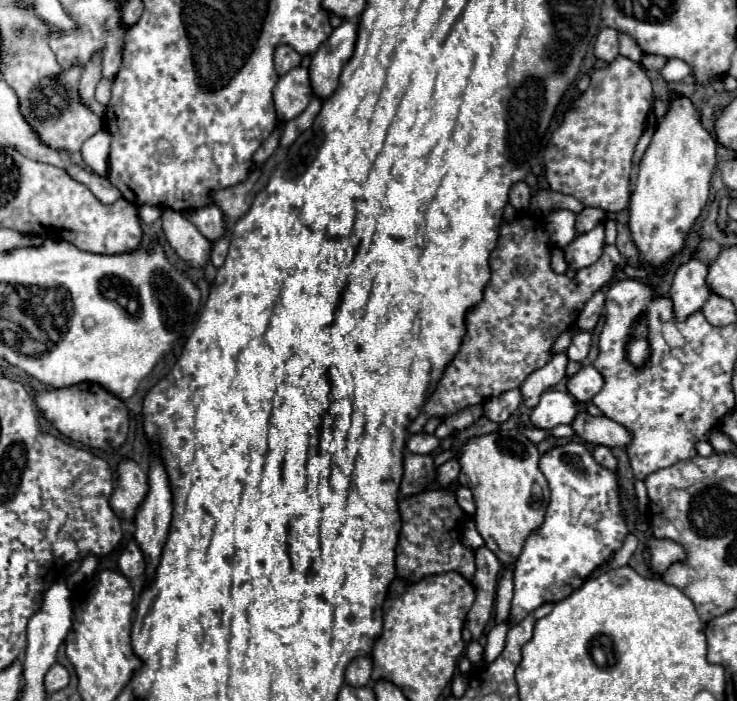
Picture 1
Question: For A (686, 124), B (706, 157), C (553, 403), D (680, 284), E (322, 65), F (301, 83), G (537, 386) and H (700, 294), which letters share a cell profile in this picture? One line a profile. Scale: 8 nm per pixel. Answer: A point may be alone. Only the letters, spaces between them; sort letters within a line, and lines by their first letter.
A B
C
D H
E
F
G

